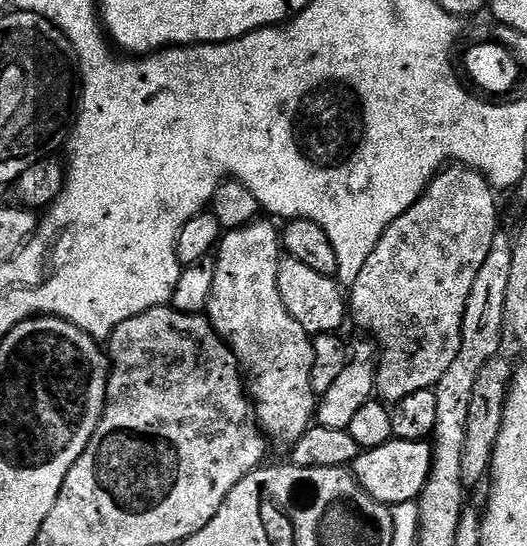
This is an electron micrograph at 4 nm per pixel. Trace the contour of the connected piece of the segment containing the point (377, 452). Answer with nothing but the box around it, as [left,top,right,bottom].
[353,437,431,508]

